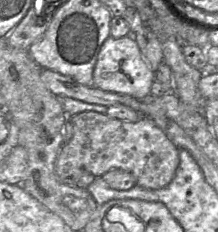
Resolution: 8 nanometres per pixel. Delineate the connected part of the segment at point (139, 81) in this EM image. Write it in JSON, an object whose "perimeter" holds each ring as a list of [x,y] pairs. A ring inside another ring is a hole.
{"perimeter":[[[133,35],[114,38],[109,36],[103,42],[98,53],[97,61],[93,70],[94,86],[108,92],[126,94],[137,99],[143,99],[150,93],[155,72],[152,71],[141,54]]]}

